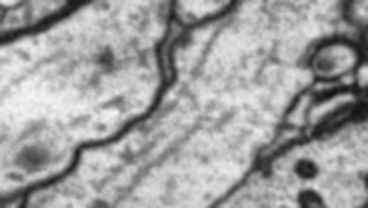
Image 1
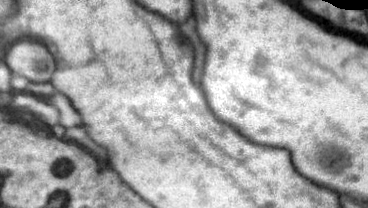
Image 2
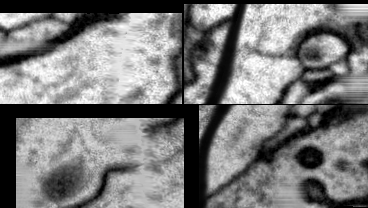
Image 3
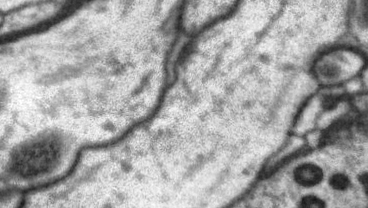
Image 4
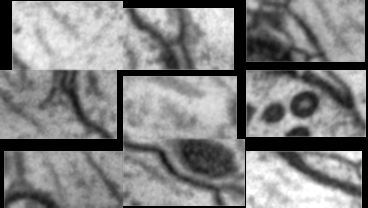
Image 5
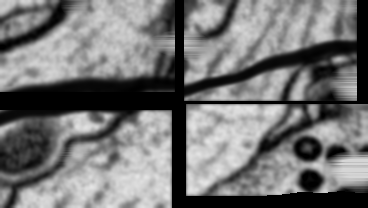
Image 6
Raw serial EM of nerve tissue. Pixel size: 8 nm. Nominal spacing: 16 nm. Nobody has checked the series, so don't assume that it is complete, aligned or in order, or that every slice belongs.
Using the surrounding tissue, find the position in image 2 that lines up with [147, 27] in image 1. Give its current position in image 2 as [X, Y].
[218, 26]

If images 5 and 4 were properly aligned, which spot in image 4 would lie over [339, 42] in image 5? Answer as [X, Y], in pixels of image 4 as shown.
[272, 121]

